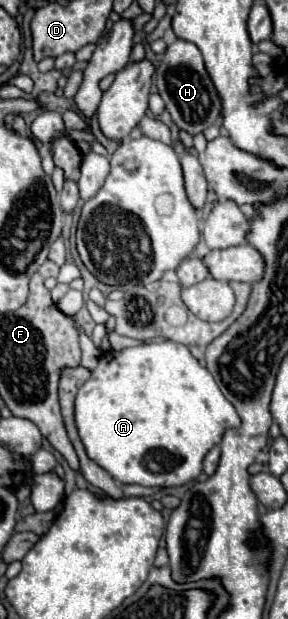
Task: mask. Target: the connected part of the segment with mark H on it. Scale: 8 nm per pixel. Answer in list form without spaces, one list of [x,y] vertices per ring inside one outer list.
[[[175,40],[167,52],[165,58],[161,60],[157,68],[157,92],[161,94],[173,122],[181,128],[187,130],[191,136],[203,132],[211,124],[215,124],[221,116],[221,100],[215,92],[215,86],[203,66],[203,56],[199,48],[187,40]]]

